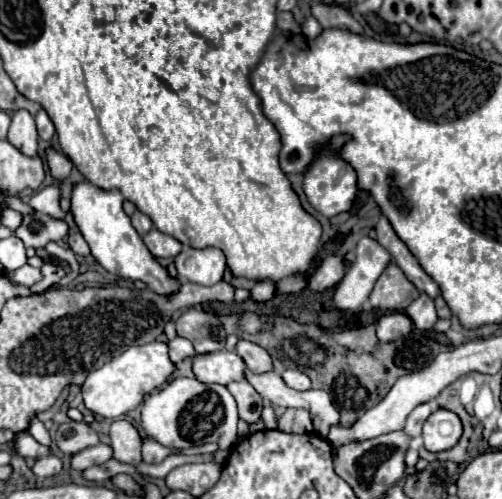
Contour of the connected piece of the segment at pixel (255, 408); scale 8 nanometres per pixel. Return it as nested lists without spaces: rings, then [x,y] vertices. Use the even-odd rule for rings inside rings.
[[[240,380],[240,382],[230,382],[228,384],[230,394],[236,398],[238,402],[238,412],[240,418],[246,424],[254,424],[262,418],[262,408],[264,408],[264,398],[252,388],[250,382]]]

